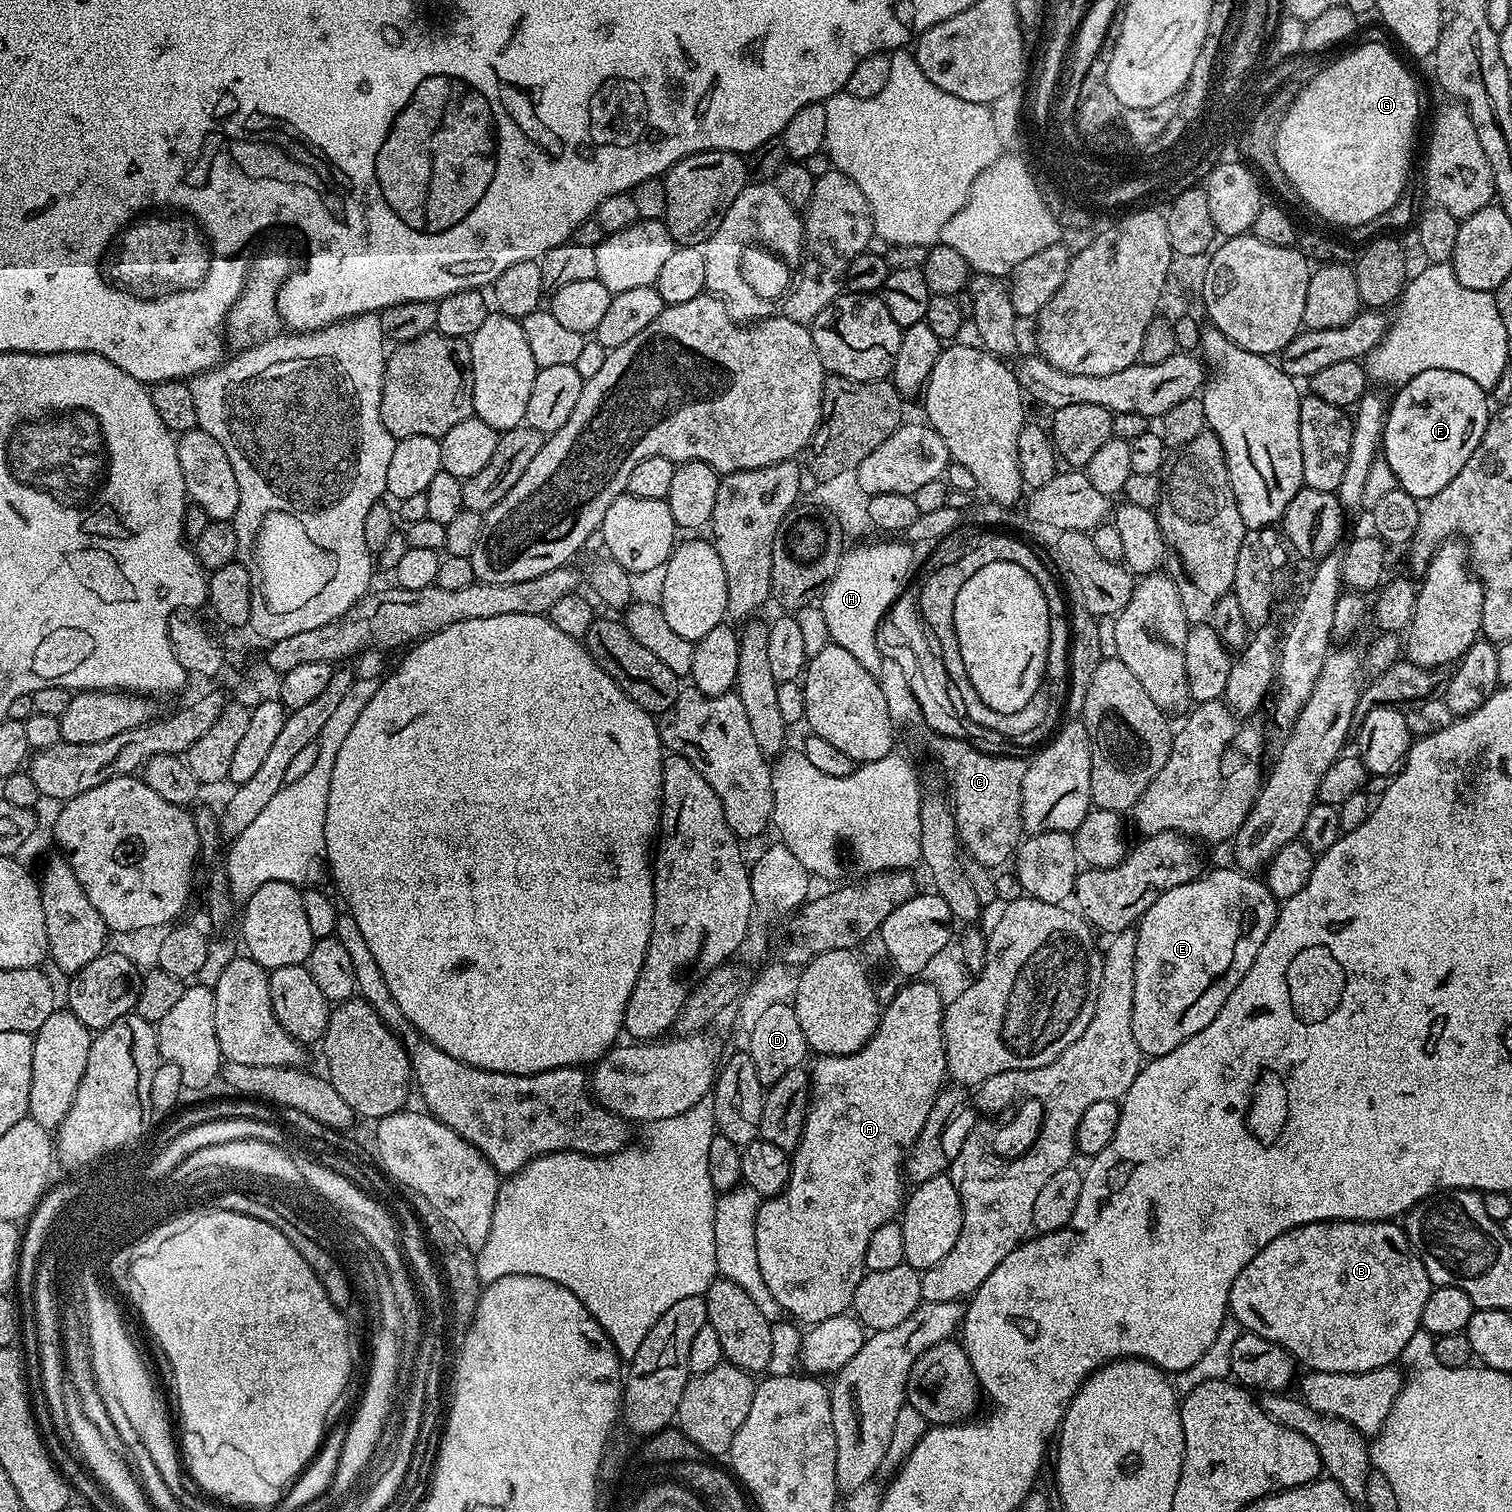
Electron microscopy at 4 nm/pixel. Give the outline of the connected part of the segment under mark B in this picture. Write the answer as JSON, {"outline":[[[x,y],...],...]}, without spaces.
{"outline":[[[1323,1220],[1317,1224],[1304,1224],[1300,1228],[1274,1238],[1274,1242],[1267,1244],[1245,1266],[1242,1274],[1234,1278],[1234,1286],[1230,1290],[1228,1299],[1228,1311],[1231,1319],[1236,1320],[1241,1329],[1258,1334],[1272,1344],[1282,1346],[1305,1369],[1334,1374],[1362,1374],[1395,1365],[1401,1359],[1406,1342],[1410,1342],[1410,1338],[1414,1338],[1414,1334],[1421,1331],[1422,1306],[1426,1306],[1426,1298],[1430,1298],[1433,1287],[1431,1278],[1426,1274],[1426,1266],[1422,1266],[1420,1256],[1412,1249],[1412,1244],[1408,1240],[1408,1233],[1399,1223],[1390,1220]]]}

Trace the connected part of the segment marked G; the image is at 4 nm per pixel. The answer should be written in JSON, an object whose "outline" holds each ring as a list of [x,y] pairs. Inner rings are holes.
{"outline":[[[1364,44],[1361,48],[1356,48],[1353,52],[1345,54],[1341,60],[1336,60],[1332,65],[1321,67],[1320,72],[1312,80],[1301,87],[1300,93],[1296,96],[1296,101],[1288,107],[1285,112],[1278,138],[1276,139],[1276,157],[1278,164],[1284,171],[1284,179],[1292,188],[1321,216],[1324,220],[1329,220],[1332,224],[1341,224],[1344,230],[1370,222],[1378,218],[1378,214],[1386,214],[1394,202],[1409,187],[1408,167],[1412,164],[1412,143],[1416,140],[1416,123],[1420,120],[1420,96],[1416,93],[1416,80],[1408,73],[1408,68],[1387,48],[1384,44]]]}

